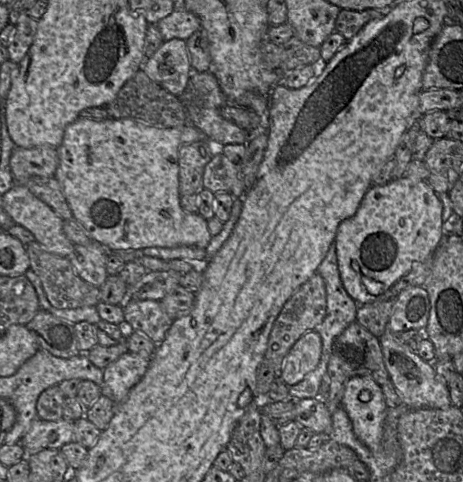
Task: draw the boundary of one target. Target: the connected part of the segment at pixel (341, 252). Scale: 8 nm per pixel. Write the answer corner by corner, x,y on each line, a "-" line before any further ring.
404,176
399,179
393,179
384,185
372,185
362,198
359,207
354,215
344,219
338,226
335,235
335,245
338,261
338,269
343,286
347,293
354,299
358,305
364,305
377,300
379,295
388,291
401,277
407,274
415,264
422,263
427,259
432,259
432,255
443,238
442,231
442,211
443,206
438,195
427,181
411,180

